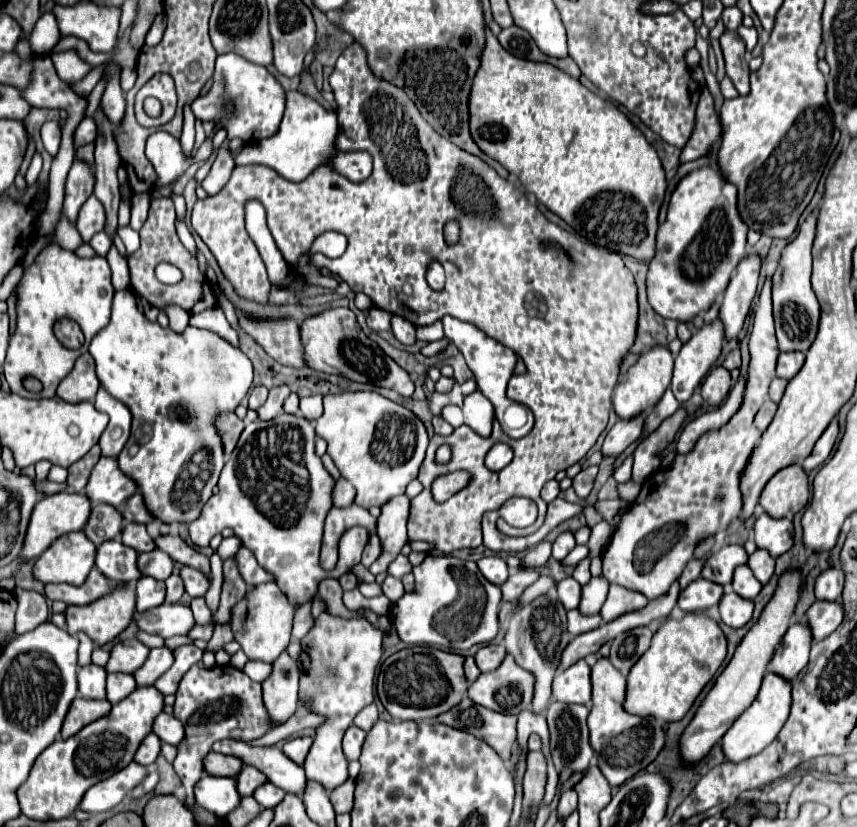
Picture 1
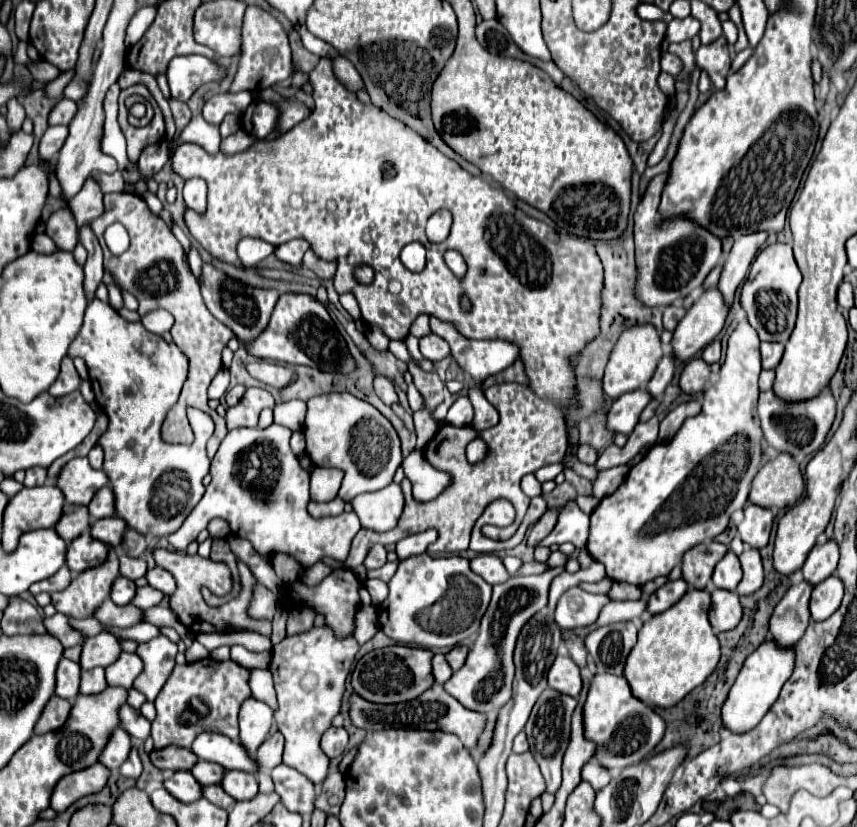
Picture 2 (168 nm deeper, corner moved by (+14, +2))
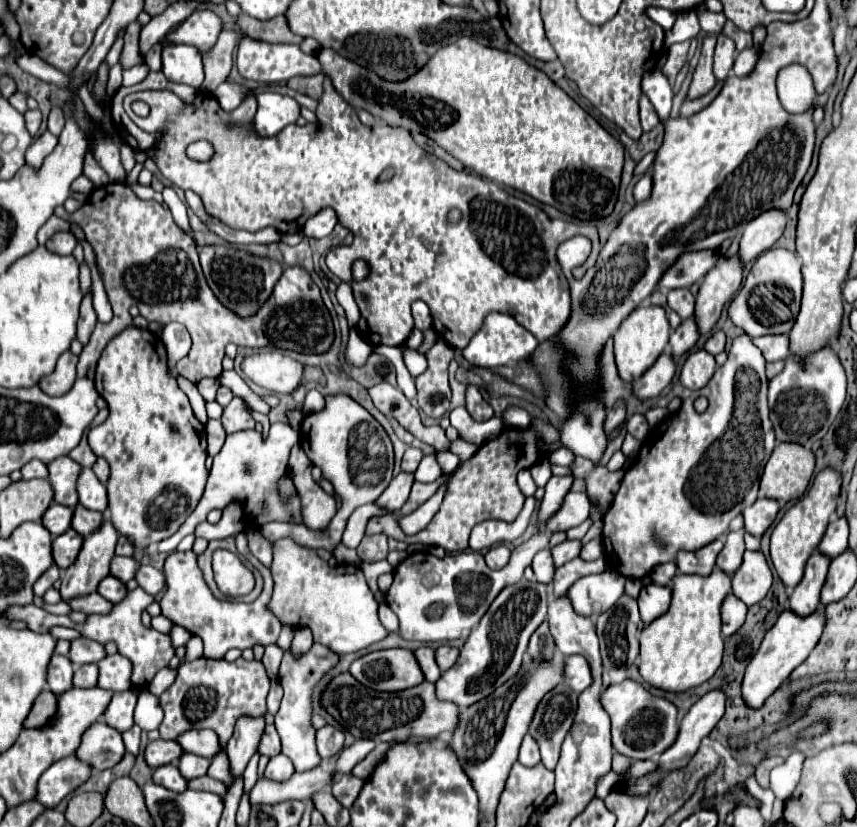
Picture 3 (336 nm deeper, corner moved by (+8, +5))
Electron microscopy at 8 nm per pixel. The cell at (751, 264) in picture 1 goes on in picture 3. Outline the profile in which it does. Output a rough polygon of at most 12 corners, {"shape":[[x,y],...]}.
{"shape":[[763,211],[747,223],[739,257],[753,261],[773,247],[787,225],[785,211]]}

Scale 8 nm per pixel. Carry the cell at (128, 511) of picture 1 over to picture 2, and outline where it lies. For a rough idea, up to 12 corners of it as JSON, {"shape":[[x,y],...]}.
{"shape":[[103,486],[89,504],[91,520],[115,516],[113,490]]}

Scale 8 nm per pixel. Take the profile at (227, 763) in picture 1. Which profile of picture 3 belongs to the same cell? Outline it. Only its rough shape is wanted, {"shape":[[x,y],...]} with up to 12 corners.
{"shape":[[149,741],[145,763],[161,767],[183,755],[177,741]]}

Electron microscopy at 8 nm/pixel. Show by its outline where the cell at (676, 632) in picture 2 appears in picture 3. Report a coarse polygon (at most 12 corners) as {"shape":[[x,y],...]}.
{"shape":[[673,577],[641,631],[641,677],[687,691],[721,665],[731,577]]}

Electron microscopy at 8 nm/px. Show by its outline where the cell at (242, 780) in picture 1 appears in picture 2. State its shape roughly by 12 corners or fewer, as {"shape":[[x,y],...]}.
{"shape":[[197,762],[191,772],[203,786],[221,784],[225,768]]}

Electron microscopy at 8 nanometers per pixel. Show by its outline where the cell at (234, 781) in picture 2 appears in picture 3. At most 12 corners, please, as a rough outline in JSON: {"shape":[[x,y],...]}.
{"shape":[[225,751],[211,759],[207,775],[225,785],[233,783]]}

